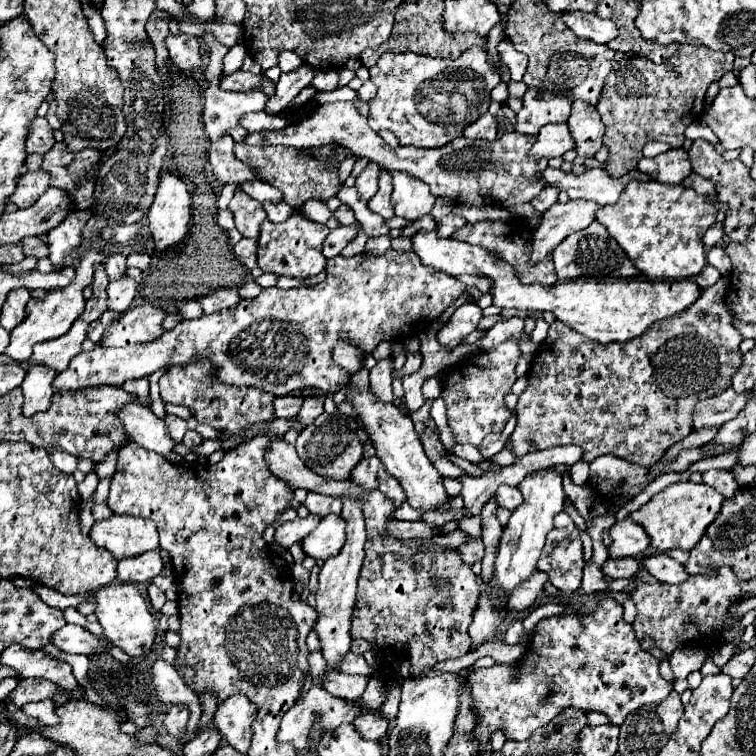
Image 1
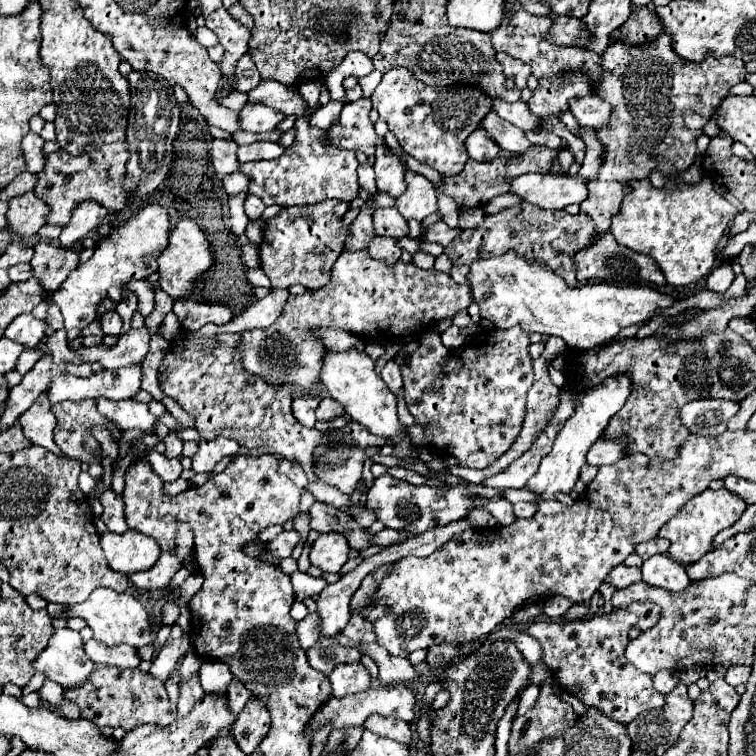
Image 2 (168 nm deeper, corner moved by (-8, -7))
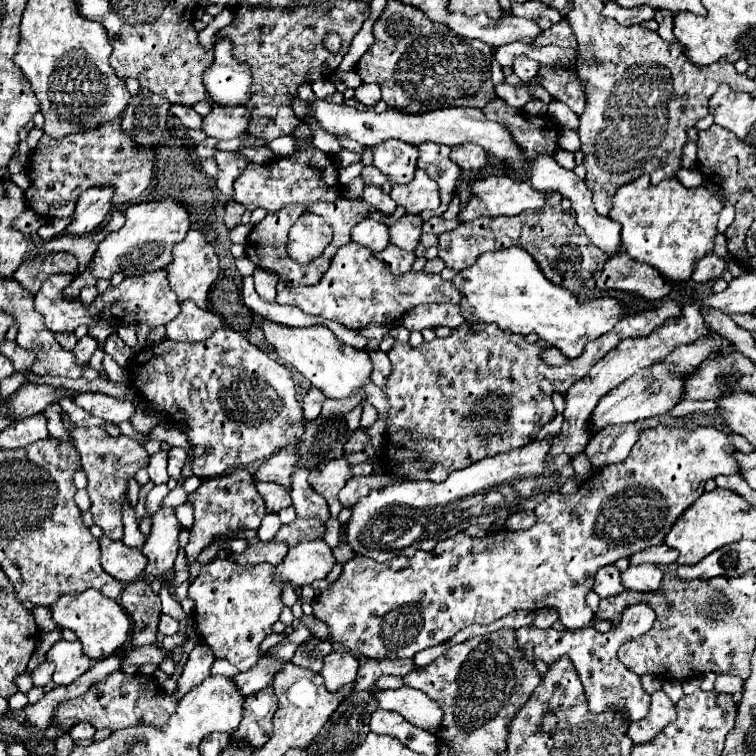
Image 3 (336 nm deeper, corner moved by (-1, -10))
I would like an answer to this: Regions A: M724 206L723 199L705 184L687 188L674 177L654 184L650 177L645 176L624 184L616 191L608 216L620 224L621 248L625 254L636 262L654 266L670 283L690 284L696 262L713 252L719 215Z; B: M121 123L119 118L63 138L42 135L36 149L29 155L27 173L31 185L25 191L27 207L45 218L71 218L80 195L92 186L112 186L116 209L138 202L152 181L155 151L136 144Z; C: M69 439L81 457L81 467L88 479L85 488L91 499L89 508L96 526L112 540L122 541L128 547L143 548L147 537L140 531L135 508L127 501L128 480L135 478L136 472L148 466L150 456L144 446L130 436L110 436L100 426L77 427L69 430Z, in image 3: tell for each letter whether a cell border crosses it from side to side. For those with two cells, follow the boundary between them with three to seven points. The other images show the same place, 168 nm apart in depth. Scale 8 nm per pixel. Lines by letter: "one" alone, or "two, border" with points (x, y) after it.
A: one
B: one
C: two, border (126, 499), (122, 503), (121, 540)

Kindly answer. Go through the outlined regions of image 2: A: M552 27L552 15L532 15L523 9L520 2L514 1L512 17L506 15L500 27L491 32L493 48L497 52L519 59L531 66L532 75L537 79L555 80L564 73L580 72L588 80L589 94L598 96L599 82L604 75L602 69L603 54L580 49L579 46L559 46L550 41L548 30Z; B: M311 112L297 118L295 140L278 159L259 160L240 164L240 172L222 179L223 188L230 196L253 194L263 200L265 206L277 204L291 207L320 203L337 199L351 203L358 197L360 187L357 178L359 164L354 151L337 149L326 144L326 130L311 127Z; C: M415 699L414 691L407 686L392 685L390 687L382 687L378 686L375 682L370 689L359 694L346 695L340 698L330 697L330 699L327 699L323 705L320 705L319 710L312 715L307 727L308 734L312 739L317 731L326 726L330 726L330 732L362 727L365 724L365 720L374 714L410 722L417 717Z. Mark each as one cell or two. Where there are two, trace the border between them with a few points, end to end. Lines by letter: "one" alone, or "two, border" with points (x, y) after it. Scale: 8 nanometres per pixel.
A: one
B: two, border (239, 172), (242, 172), (249, 181), (247, 184), (248, 193)
C: one

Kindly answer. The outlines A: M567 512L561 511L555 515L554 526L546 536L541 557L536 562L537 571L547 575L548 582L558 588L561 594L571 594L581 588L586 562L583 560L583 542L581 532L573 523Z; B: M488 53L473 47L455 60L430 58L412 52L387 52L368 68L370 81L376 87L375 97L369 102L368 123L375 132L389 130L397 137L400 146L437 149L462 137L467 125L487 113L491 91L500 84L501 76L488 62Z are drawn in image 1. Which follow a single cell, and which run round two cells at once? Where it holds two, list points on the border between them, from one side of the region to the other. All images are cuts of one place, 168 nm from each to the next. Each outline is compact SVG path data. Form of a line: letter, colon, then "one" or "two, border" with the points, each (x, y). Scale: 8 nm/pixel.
A: one
B: one

